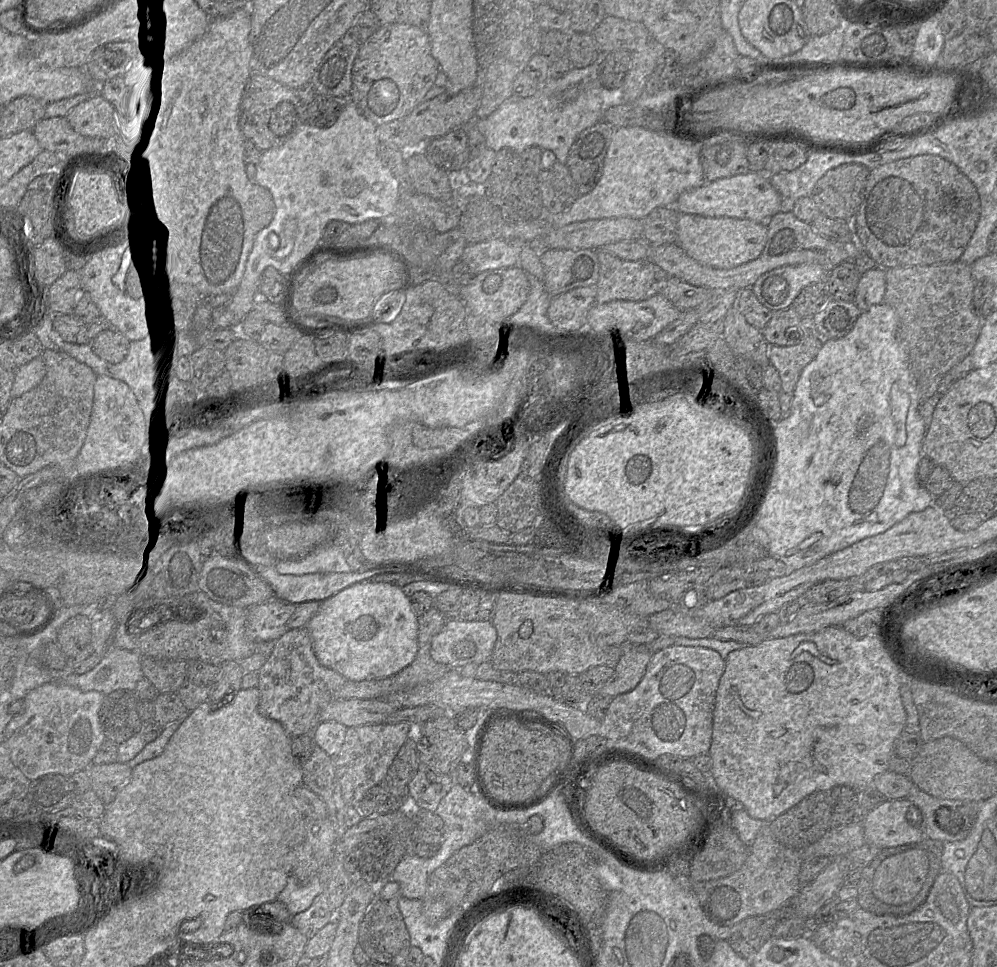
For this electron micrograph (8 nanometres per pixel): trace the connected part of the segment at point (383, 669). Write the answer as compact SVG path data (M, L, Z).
M364 580L354 583L320 602L317 613L306 624L319 663L331 668L346 680L363 681L391 677L407 667L418 650L418 617L402 587Z

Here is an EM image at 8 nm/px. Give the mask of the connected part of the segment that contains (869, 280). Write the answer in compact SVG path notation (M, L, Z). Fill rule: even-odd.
M876 266L861 274L855 296L855 304L861 312L884 301L886 292L885 269Z

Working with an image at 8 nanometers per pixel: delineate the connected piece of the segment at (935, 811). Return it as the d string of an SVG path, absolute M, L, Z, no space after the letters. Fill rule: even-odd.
M915 785L906 798L920 809L924 833L929 839L964 840L977 819L977 802L934 797Z

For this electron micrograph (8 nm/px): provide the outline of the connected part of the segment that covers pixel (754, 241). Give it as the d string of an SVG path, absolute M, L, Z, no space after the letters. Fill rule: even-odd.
M679 214L676 243L691 258L713 268L731 269L758 258L766 241L766 223L731 217Z

